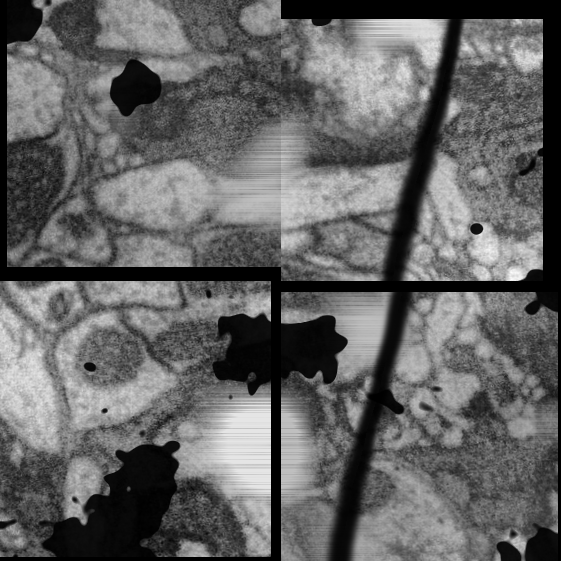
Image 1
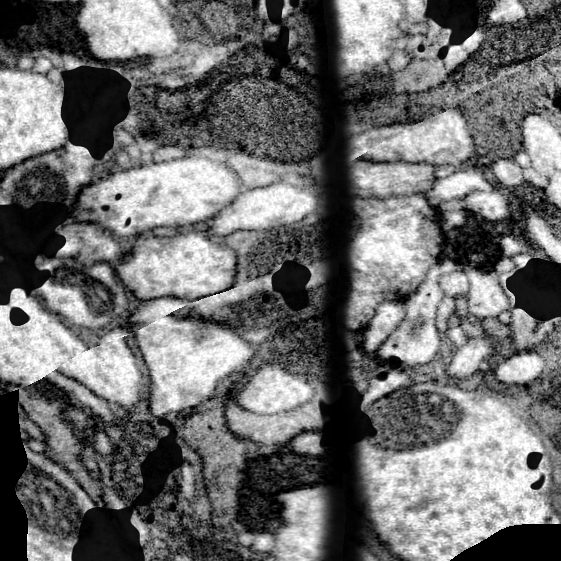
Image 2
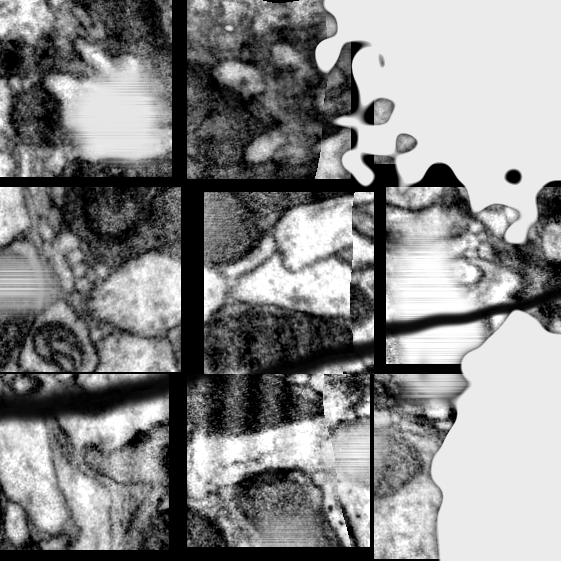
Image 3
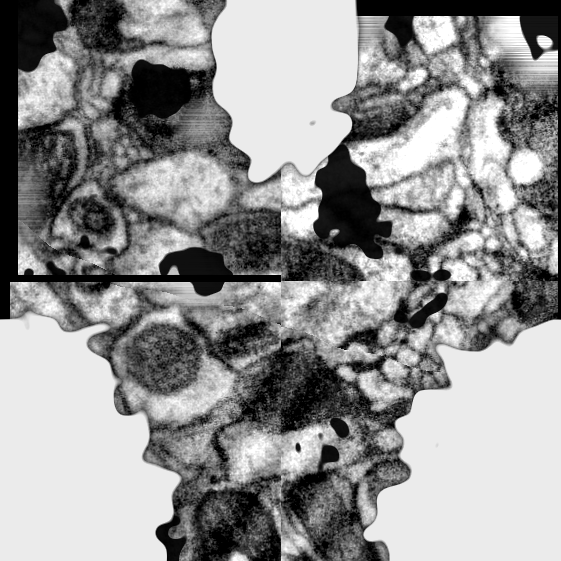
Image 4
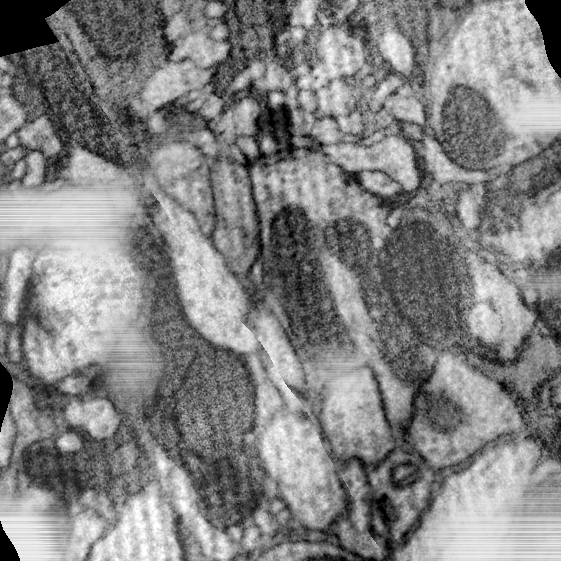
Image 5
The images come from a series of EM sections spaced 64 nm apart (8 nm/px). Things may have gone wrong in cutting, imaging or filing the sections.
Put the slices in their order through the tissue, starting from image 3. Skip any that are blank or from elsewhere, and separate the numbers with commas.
3, 4, 1, 5, 2

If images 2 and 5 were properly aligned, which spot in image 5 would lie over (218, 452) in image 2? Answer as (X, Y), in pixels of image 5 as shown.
(553, 368)

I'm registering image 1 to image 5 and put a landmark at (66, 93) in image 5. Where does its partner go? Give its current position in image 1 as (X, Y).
(523, 115)

